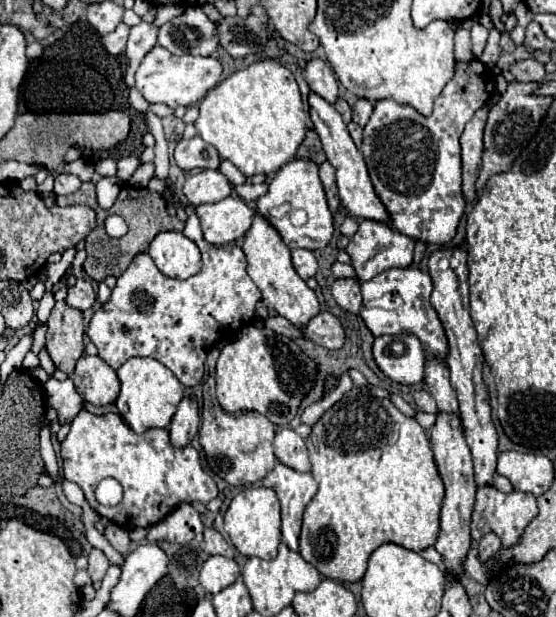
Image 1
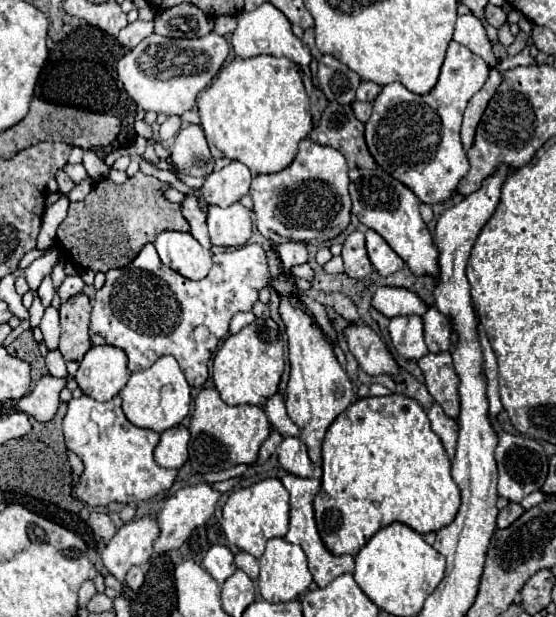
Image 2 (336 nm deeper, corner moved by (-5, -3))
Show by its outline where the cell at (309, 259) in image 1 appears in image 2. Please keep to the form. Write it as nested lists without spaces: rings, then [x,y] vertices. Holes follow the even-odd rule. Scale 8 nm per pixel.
[[[284,242],[284,244],[278,244],[276,250],[280,252],[280,260],[286,270],[290,270],[296,264],[304,264],[308,260],[308,252],[302,242]]]

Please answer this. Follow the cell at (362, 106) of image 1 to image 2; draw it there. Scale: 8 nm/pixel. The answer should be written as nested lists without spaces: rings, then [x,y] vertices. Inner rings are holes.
[[[362,80],[360,86],[358,86],[358,92],[356,92],[356,100],[360,100],[360,102],[364,102],[364,100],[374,100],[380,90],[382,90],[382,88],[380,88],[376,82]]]

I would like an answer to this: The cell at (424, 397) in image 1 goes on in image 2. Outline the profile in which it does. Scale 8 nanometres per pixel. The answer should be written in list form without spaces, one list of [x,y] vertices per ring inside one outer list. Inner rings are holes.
[[[434,404],[428,410],[428,418],[432,422],[432,430],[440,436],[448,456],[454,458],[454,448],[456,448],[456,438],[458,438],[458,422],[454,418],[446,416],[440,404]]]

